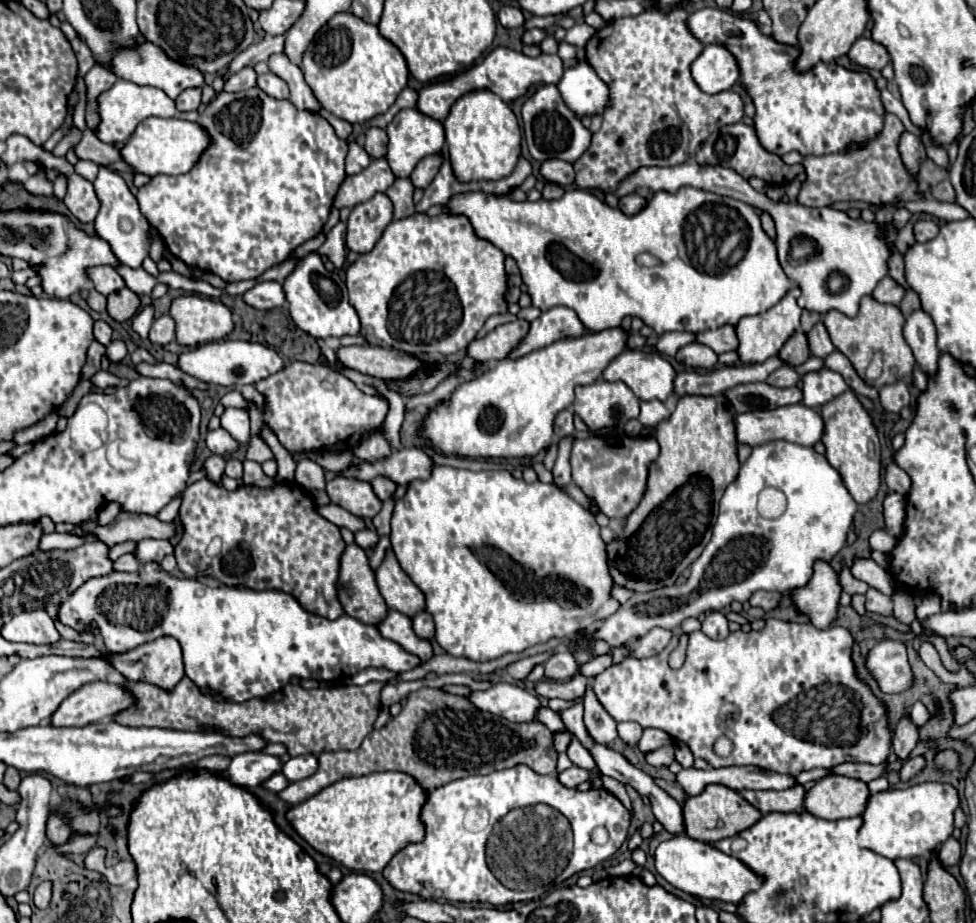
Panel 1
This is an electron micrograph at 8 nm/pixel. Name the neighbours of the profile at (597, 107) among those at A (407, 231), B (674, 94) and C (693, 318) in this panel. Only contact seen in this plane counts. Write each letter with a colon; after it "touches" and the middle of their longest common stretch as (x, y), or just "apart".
A: apart
B: touches (603, 81)
C: apart

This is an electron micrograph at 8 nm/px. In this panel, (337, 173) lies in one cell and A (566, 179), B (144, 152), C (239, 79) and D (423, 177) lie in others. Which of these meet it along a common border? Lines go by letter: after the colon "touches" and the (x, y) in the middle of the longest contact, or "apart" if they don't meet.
A: apart
B: touches (199, 158)
C: touches (239, 91)
D: apart

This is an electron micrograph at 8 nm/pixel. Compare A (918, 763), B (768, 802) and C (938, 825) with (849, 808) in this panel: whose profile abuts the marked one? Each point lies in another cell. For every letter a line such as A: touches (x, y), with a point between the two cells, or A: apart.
A: apart
B: touches (802, 800)
C: touches (866, 804)

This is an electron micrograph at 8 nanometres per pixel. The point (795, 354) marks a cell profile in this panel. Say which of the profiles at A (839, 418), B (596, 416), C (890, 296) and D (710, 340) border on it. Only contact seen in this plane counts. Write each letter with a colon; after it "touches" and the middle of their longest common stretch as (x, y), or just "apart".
A: apart
B: apart
C: apart
D: apart

